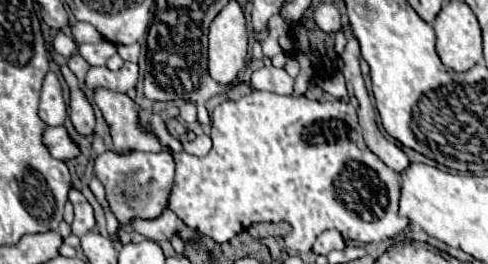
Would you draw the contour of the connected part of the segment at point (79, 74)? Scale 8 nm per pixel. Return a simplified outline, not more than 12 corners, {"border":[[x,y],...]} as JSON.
{"border":[[79,53],[69,57],[69,69],[82,86],[89,65]]}

